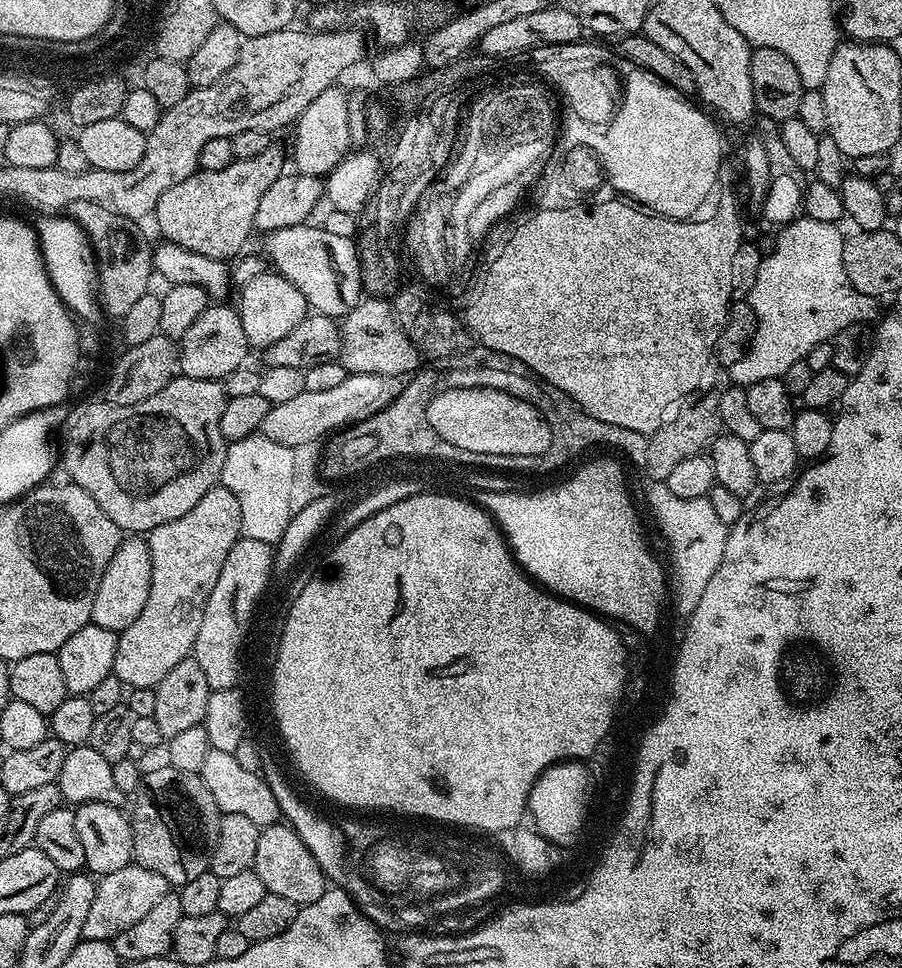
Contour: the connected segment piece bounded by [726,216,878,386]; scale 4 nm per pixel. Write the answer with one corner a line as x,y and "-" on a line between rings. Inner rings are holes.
809,216
797,218
779,229
780,237
776,240
776,249
761,259
754,290
746,297
747,303
754,310
756,333
742,358
727,365
726,372
733,385
747,386
763,380
779,380
786,374
786,370
790,370
790,366
794,366
794,362
803,360
807,352
814,350
814,346
831,342
838,333
846,330
846,326
872,324
877,319
877,297
854,290
850,278
846,278
842,262
846,236
838,229
836,224
818,222

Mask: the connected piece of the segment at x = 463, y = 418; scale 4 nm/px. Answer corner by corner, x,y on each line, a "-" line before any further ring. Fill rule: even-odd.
450,388
433,397
427,416
429,426
444,440
448,436
545,436
551,441
553,425
540,417
535,406
496,389

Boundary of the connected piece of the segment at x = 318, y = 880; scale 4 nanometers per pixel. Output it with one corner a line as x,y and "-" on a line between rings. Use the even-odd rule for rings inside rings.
287,822
261,828
258,834
258,851
254,854
251,869
258,874
258,878
262,878
262,886
266,886
268,894
290,898
299,906
318,902
318,898
322,898
322,894
330,887
329,879
320,869
313,854

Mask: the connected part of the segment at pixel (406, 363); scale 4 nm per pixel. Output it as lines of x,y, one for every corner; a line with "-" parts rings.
361,299
360,304
354,306
354,310
350,310
348,315
343,317
340,337
342,346
338,359
350,374
369,372
385,378
404,378
421,367
422,353
396,321
396,313
387,299

